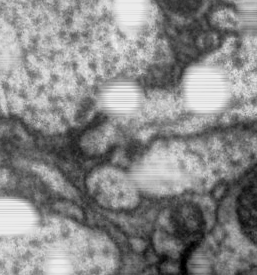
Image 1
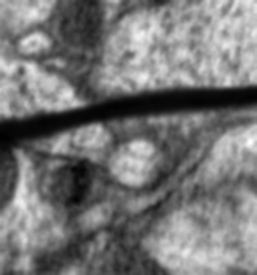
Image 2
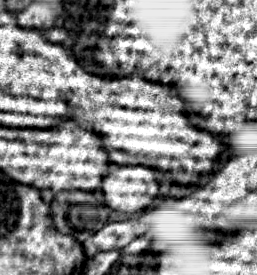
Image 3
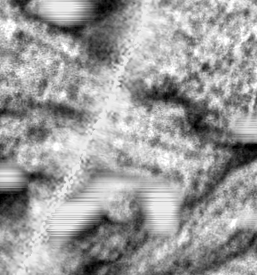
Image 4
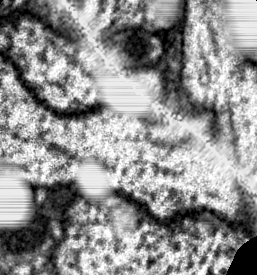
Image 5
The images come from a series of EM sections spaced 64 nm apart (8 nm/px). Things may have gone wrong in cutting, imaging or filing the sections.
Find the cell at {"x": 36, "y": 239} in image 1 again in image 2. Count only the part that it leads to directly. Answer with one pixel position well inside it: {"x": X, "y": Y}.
{"x": 250, "y": 245}

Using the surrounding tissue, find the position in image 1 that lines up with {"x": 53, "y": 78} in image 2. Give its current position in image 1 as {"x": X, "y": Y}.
{"x": 205, "y": 52}

